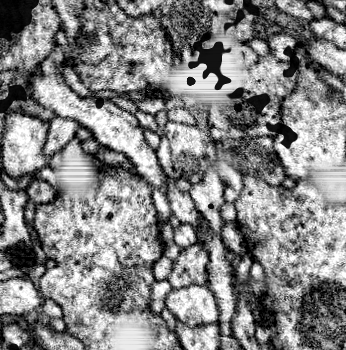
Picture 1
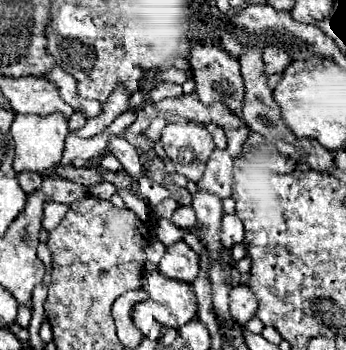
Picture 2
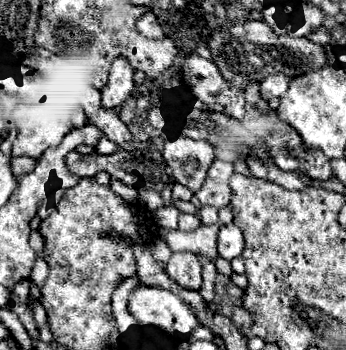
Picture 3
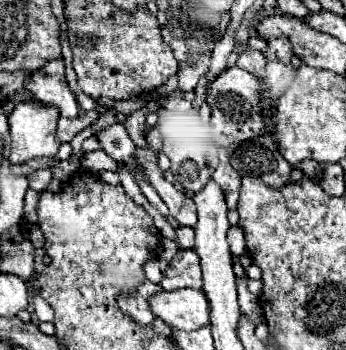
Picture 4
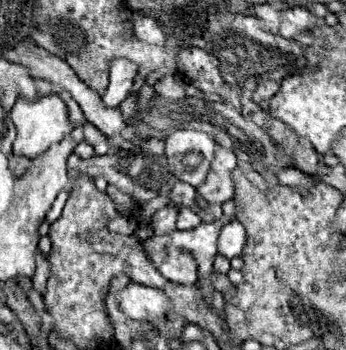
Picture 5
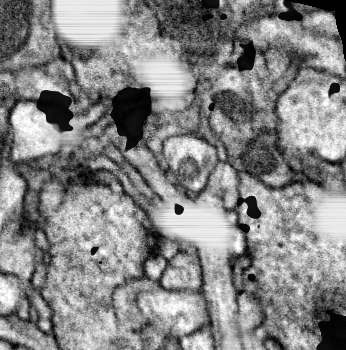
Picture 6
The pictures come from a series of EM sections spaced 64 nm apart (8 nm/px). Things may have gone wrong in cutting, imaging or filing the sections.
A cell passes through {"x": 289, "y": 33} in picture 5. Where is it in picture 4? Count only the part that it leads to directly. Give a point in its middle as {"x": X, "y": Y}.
{"x": 328, "y": 23}

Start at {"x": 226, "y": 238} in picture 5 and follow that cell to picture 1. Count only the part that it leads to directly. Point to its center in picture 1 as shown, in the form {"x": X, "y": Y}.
{"x": 233, "y": 236}

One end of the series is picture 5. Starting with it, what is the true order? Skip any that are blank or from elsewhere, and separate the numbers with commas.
5, 3, 2, 6, 4, 1

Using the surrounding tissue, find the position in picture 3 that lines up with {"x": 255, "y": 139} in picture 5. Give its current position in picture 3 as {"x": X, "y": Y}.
{"x": 256, "y": 145}

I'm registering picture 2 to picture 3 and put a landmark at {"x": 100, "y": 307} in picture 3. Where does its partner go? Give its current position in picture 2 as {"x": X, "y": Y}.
{"x": 99, "y": 316}

